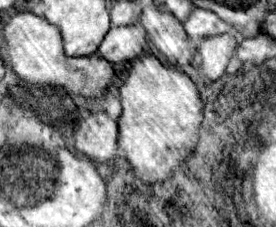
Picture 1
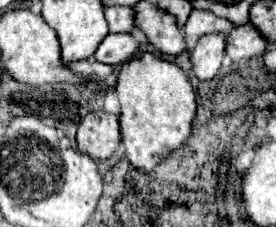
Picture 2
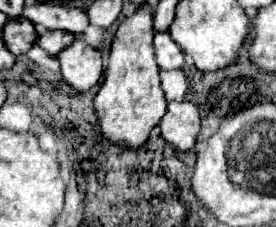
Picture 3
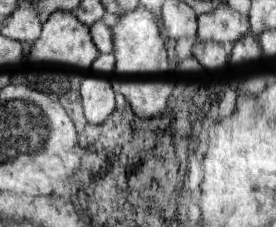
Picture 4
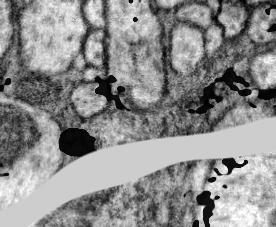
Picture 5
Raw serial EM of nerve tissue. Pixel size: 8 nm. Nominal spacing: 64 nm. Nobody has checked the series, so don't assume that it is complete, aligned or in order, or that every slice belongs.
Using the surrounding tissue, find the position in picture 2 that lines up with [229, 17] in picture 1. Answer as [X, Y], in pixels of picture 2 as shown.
[223, 14]

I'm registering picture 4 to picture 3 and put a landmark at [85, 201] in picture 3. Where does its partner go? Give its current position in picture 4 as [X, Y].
[191, 191]

